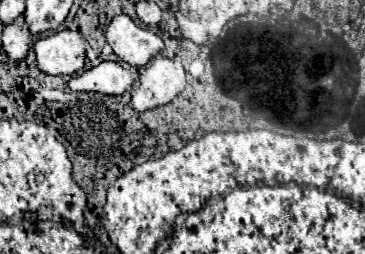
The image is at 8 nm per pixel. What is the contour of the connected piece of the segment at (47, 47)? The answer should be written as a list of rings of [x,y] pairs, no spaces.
[[[68,28],[58,30],[34,44],[38,68],[44,74],[76,74],[86,64],[86,40]]]

